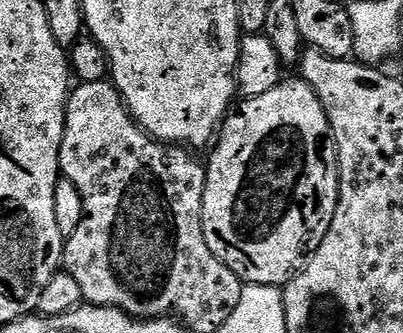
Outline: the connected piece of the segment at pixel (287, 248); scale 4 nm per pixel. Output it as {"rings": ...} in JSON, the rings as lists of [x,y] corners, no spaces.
{"rings":[[[303,79],[295,80],[281,80],[279,85],[275,85],[270,91],[266,91],[266,95],[243,98],[225,116],[219,126],[218,136],[207,154],[209,157],[208,161],[206,160],[204,175],[202,231],[206,235],[206,243],[210,247],[210,251],[214,251],[214,255],[218,255],[218,259],[222,259],[222,263],[226,263],[226,267],[230,267],[230,271],[234,271],[234,275],[238,275],[238,279],[244,285],[275,285],[277,287],[287,285],[308,264],[308,258],[322,243],[322,239],[326,239],[326,231],[330,231],[330,223],[334,219],[334,211],[338,207],[340,163],[336,160],[336,144],[332,138],[330,119],[326,119],[326,111],[322,107],[318,95],[314,95],[312,88]]]}

